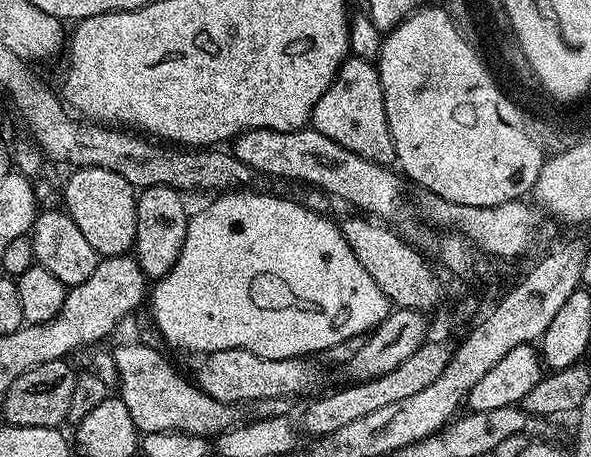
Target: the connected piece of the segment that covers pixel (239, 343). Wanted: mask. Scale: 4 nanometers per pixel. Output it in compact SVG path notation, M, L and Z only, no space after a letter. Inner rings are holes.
M241 188L235 192L221 193L213 197L216 199L205 210L200 210L197 214L195 211L189 217L186 240L182 244L182 252L174 268L170 268L167 276L153 285L156 286L153 290L151 287L152 322L156 325L157 332L164 337L166 345L173 346L176 350L189 350L197 356L238 348L270 360L302 358L319 355L320 351L330 348L330 344L350 340L350 336L367 335L380 325L382 319L388 317L390 313L388 297L382 292L382 288L378 288L378 284L374 284L374 280L370 280L370 272L366 272L366 268L358 264L358 256L354 256L350 244L346 244L344 234L335 221L330 222L329 217L306 209L299 201L291 202L290 199L279 198L276 194L247 194L248 192L247 189Z

